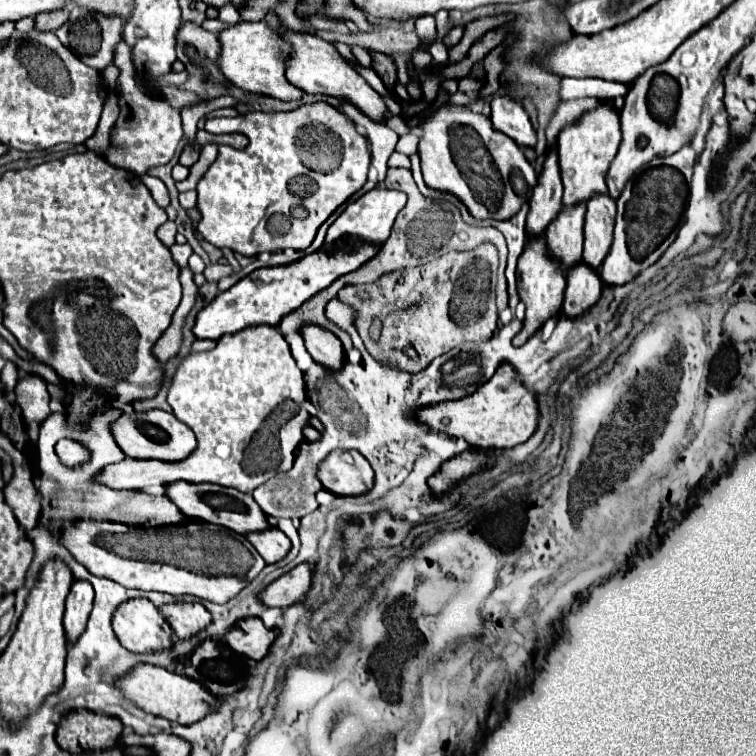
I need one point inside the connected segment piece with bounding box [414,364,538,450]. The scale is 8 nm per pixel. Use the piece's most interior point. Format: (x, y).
(500, 414)

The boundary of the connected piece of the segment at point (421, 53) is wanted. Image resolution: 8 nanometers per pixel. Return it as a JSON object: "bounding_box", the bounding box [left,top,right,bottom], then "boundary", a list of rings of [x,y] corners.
{"bounding_box":[412,50,432,72],"boundary":[[[418,50],[418,52],[412,56],[412,64],[416,72],[424,70],[428,64],[432,64],[432,56],[430,56],[430,52],[426,52],[426,50]]]}

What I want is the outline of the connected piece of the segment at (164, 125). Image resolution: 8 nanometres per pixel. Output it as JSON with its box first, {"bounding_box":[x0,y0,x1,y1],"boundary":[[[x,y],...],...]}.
{"bounding_box":[104,42,182,176],"boundary":[[[124,42],[118,44],[116,48],[114,64],[120,70],[118,76],[120,116],[110,130],[110,144],[104,152],[104,158],[108,160],[108,164],[116,168],[124,168],[140,176],[146,174],[150,168],[168,164],[172,160],[176,146],[182,140],[182,122],[180,122],[180,114],[174,108],[170,108],[156,92],[144,88],[142,80],[134,72],[130,48]]]}

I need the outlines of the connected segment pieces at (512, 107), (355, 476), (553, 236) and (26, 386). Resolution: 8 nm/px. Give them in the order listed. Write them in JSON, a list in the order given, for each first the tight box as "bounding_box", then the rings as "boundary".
[{"bounding_box":[492,96,536,146],"boundary":[[[494,96],[492,99],[492,124],[496,130],[510,136],[518,146],[534,146],[536,132],[532,130],[530,118],[519,101],[507,96]]]},{"bounding_box":[318,450,374,496],"boundary":[[[332,450],[318,466],[318,478],[326,490],[340,496],[364,494],[374,484],[374,470],[356,450]]]},{"bounding_box":[546,204,586,268],"boundary":[[[572,204],[572,208],[562,206],[560,216],[552,220],[546,228],[546,242],[558,260],[562,260],[564,268],[570,268],[578,260],[582,260],[582,226],[584,226],[586,204]]]},{"bounding_box":[14,374,50,424],"boundary":[[[24,374],[18,378],[14,392],[16,392],[16,404],[22,410],[26,424],[30,424],[32,420],[42,422],[50,414],[50,406],[48,406],[50,394],[44,378],[36,374]]]}]

